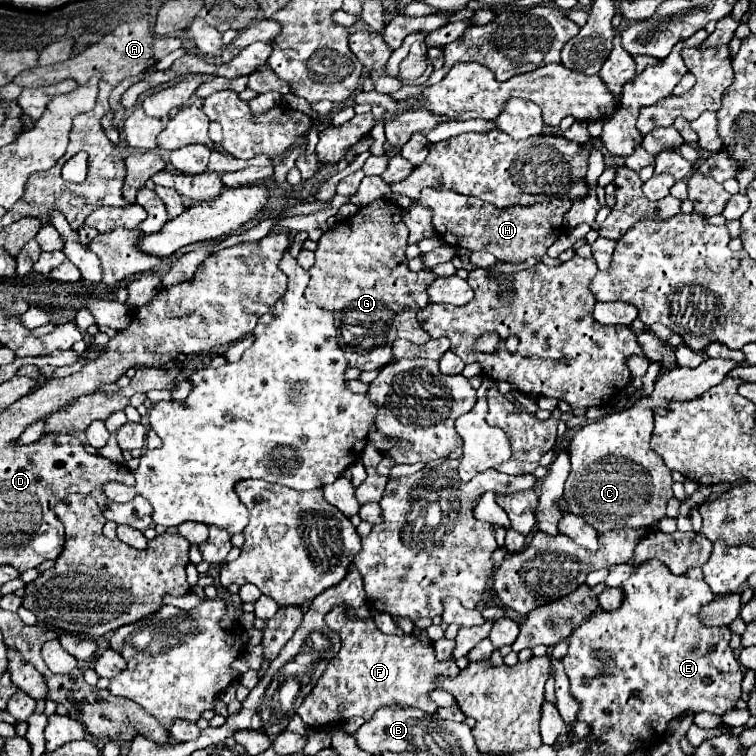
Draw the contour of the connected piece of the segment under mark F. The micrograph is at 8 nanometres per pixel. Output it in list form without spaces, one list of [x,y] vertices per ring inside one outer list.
[[[338,605],[326,615],[326,625],[342,639],[342,649],[298,707],[302,721],[308,727],[344,723],[354,715],[368,721],[378,707],[390,703],[414,705],[426,713],[436,713],[438,705],[430,701],[430,693],[436,689],[436,677],[456,677],[460,673],[454,659],[440,663],[434,657],[432,641],[420,641],[414,635],[386,635],[376,627],[372,617],[352,619],[346,611],[346,605]]]

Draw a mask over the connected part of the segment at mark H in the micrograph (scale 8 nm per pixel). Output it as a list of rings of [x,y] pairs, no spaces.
[[[424,189],[418,203],[434,211],[434,227],[446,245],[464,247],[468,251],[488,251],[498,257],[498,261],[506,263],[522,263],[528,257],[544,255],[548,247],[562,235],[562,219],[570,209],[568,199],[554,199],[552,203],[538,203],[532,207],[514,205],[508,209],[498,209],[490,203],[482,203],[482,199],[444,189]]]

